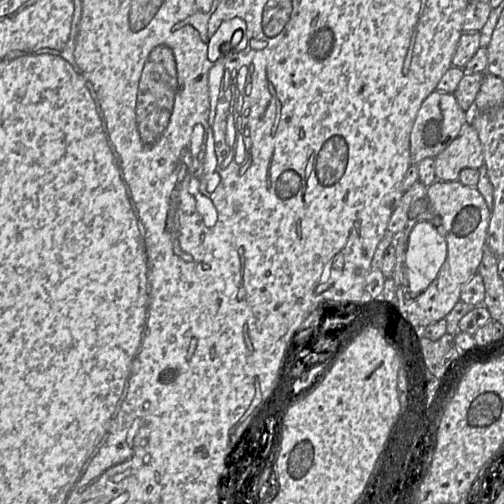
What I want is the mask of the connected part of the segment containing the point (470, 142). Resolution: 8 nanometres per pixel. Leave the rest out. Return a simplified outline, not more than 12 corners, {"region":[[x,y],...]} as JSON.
{"region":[[466,123],[434,158],[437,181],[458,181],[484,165],[474,126]]}

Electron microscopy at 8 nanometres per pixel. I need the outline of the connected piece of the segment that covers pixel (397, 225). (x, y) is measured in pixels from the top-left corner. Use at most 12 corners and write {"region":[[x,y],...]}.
{"region":[[420,182],[404,192],[390,217],[387,231],[403,232],[408,220],[440,220],[428,202],[427,187]]}

